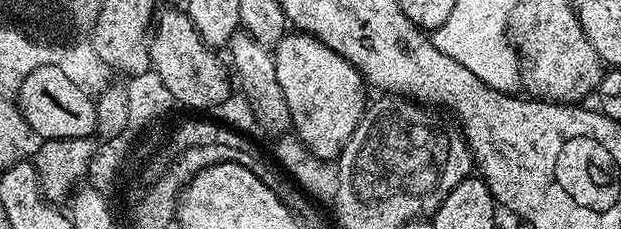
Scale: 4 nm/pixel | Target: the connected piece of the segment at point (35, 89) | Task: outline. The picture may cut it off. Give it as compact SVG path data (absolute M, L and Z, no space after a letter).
M52 65L36 69L28 75L18 90L17 104L28 125L42 140L90 137L98 126L97 109L91 92L68 81L64 71Z

